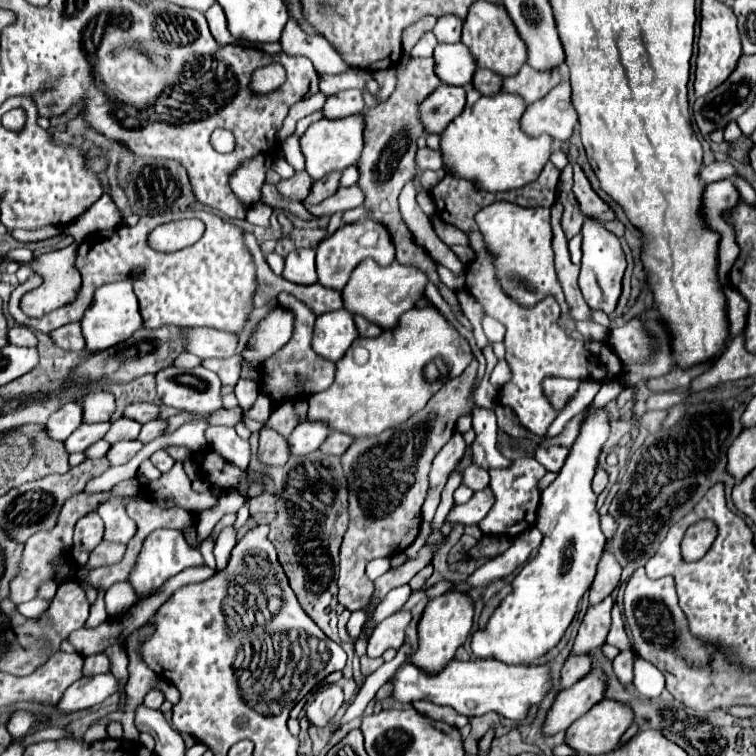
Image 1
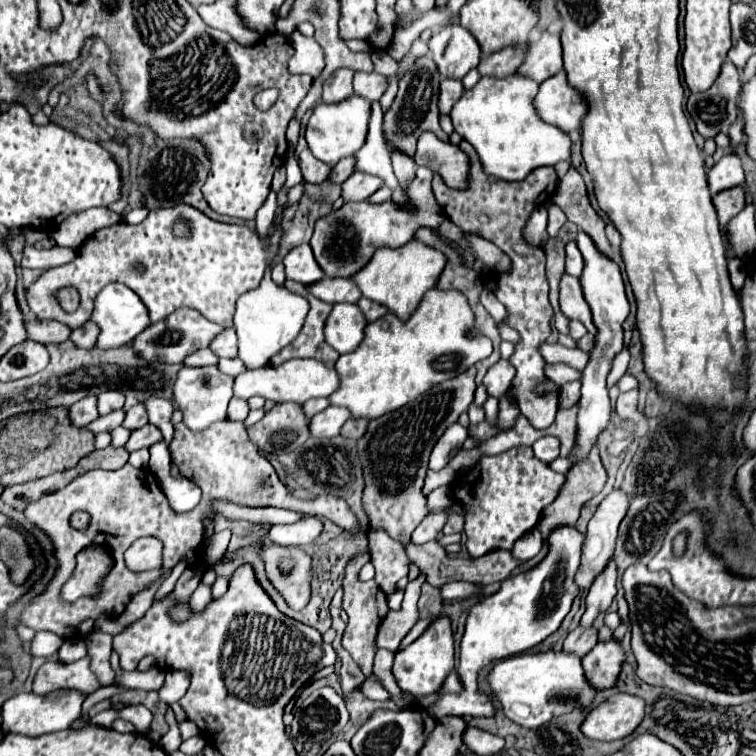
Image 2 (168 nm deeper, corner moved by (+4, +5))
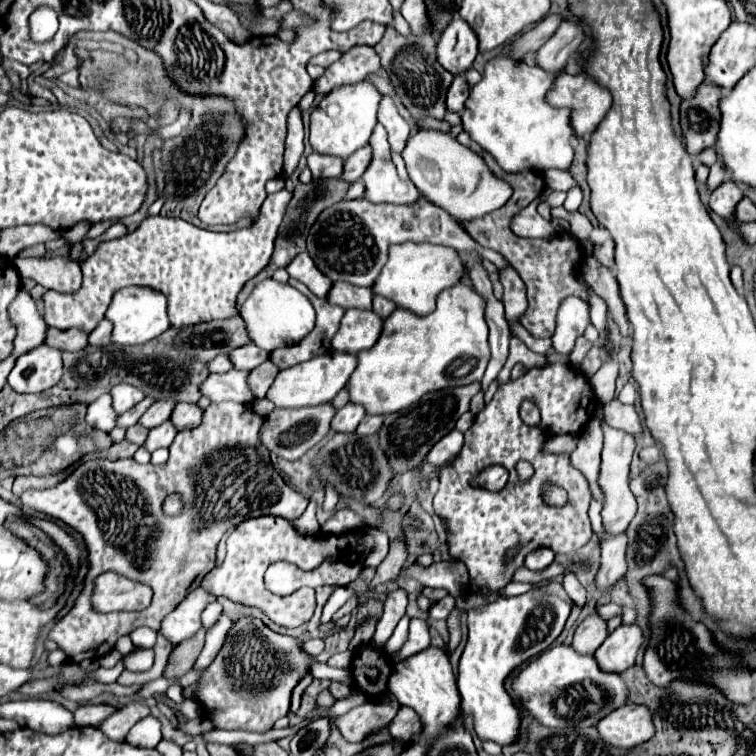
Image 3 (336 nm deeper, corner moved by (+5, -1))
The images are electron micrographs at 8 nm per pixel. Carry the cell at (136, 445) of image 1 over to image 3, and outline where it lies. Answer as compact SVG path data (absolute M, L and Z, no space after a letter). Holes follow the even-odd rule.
M165 422L165 424L161 424L149 432L145 448L149 452L153 452L157 448L167 448L167 446L171 446L175 436L177 436L177 428L173 428L173 422Z

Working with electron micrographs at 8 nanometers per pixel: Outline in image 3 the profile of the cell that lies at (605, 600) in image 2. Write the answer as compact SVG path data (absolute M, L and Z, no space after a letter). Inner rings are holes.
M597 500L590 503L589 518L591 518L591 524L593 524L595 536L601 540L601 568L595 576L595 582L597 582L599 588L611 588L627 572L627 562L625 562L627 536L625 534L609 536L603 530L601 504Z

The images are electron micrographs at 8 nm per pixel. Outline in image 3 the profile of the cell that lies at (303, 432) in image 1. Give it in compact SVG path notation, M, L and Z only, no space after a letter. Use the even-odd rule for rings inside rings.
M347 404L341 410L337 410L333 422L331 422L331 430L335 432L355 432L357 424L365 418L365 408L361 408L359 404Z

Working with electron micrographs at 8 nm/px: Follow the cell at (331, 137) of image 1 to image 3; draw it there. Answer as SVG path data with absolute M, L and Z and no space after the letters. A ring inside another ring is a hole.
M361 80L357 84L343 84L341 88L333 88L329 96L323 96L319 106L311 112L311 146L315 152L349 158L355 150L369 144L371 132L377 124L377 108L381 102L381 94L369 80Z

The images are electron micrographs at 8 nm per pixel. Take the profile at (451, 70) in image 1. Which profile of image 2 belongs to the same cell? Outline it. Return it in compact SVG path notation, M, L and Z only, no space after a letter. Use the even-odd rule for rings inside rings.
M452 24L436 32L428 46L442 78L462 80L480 62L478 42L460 24Z

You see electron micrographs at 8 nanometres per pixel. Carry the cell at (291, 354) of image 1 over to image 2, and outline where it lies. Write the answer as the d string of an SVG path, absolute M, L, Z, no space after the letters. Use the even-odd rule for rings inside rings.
M286 280L284 286L290 292L296 292L296 294L308 298L310 314L306 316L306 322L304 322L304 326L300 330L300 336L290 346L286 346L278 354L274 354L274 358L270 358L270 366L280 366L282 362L286 362L290 358L318 358L320 362L326 362L328 366L334 366L340 354L336 354L334 348L330 348L328 344L324 344L324 334L322 334L326 316L330 314L332 306L322 302L322 300L318 300L318 298L314 298L306 290L304 284Z

